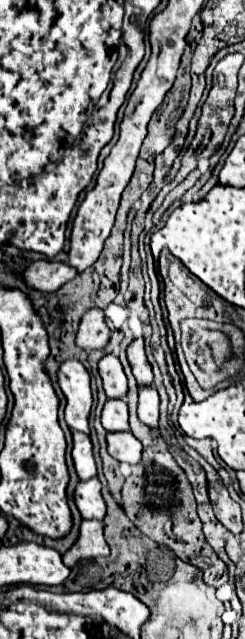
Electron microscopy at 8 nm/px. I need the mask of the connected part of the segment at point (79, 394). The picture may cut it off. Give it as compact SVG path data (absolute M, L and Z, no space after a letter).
M65 360L57 370L59 388L67 398L65 420L69 428L89 434L89 412L91 412L91 388L89 372L79 360Z

